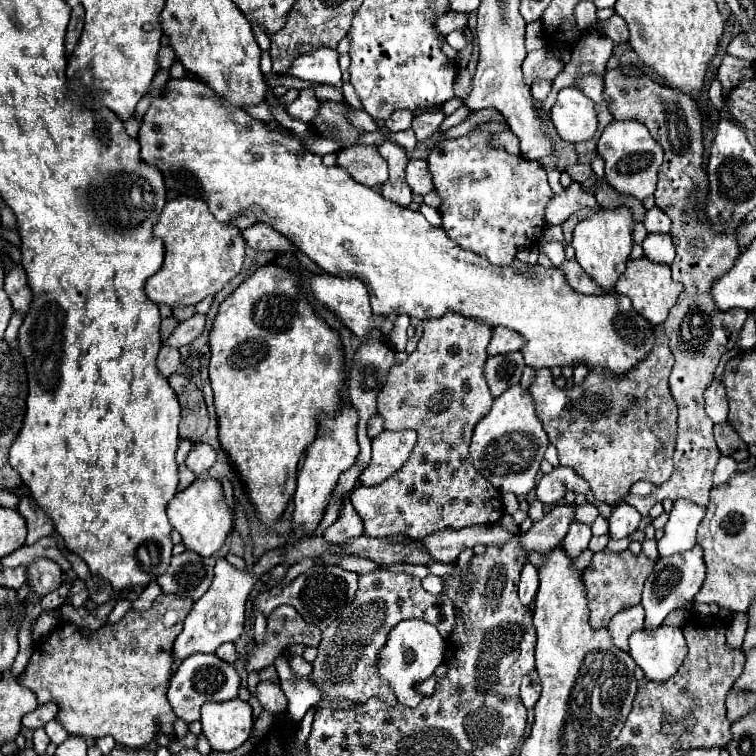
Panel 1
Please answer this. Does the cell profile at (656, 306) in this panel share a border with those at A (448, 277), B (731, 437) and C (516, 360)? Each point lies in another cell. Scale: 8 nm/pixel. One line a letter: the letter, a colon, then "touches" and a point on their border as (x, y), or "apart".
A: touches (633, 307)
B: apart
C: apart

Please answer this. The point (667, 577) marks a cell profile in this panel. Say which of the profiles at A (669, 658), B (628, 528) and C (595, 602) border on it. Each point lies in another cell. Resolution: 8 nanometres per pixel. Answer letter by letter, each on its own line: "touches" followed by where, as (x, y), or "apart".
A: touches (653, 630)
B: apart
C: touches (645, 581)

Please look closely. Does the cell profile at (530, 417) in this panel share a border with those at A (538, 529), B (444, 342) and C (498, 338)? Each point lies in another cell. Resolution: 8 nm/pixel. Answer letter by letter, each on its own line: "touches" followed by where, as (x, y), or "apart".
A: apart
B: touches (469, 455)
C: apart

